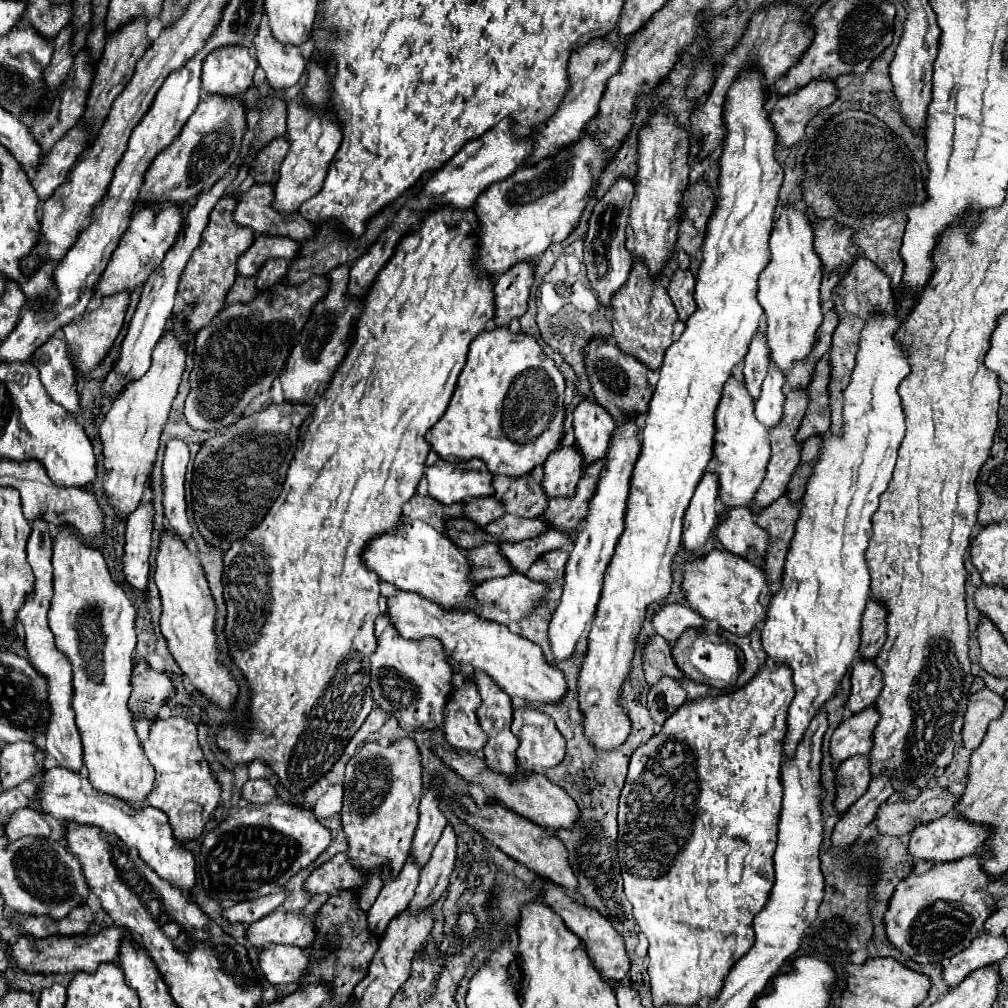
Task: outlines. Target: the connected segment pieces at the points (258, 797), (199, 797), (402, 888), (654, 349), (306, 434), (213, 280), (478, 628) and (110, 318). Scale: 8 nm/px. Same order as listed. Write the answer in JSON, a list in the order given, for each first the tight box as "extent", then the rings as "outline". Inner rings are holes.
[{"extent":[243,780,277,804],"outline":[[[249,780],[243,786],[243,796],[253,804],[267,804],[277,800],[277,790],[269,780]]]},{"extent":[143,718,221,840],"outline":[[[187,718],[157,720],[151,726],[151,734],[143,744],[143,750],[155,768],[155,784],[147,804],[163,810],[169,816],[177,840],[199,838],[221,800],[221,784],[203,756],[197,740],[197,726]]]},{"extent":[367,856,423,936],"outline":[[[409,856],[397,876],[389,876],[389,872],[385,872],[383,890],[367,912],[371,932],[381,936],[387,924],[409,906],[409,900],[415,896],[421,870],[423,868],[417,868],[417,864],[413,864],[413,858]]]},{"extent":[613,260,679,370],"outline":[[[641,260],[633,262],[633,270],[625,286],[613,296],[613,340],[625,352],[643,362],[649,370],[659,370],[665,350],[673,344],[673,326],[679,322],[677,310],[661,286],[659,278],[651,278]]]},{"extent":[217,206,495,794],"outline":[[[435,206],[423,214],[421,224],[415,232],[407,232],[407,236],[401,238],[399,246],[395,248],[395,254],[377,274],[371,290],[363,300],[363,312],[355,322],[353,342],[345,354],[345,360],[339,364],[337,372],[333,374],[329,388],[319,396],[319,402],[315,404],[313,414],[301,424],[297,450],[291,460],[279,498],[275,500],[275,504],[271,506],[263,522],[257,528],[253,528],[243,540],[233,542],[225,554],[225,570],[223,570],[223,588],[225,588],[225,602],[227,602],[225,634],[229,638],[231,656],[235,664],[243,670],[253,690],[253,698],[251,698],[251,732],[249,728],[245,728],[245,734],[243,734],[235,726],[227,726],[219,732],[217,744],[229,752],[233,762],[251,762],[255,758],[265,760],[267,764],[273,766],[275,774],[279,776],[279,782],[285,788],[289,788],[293,794],[309,788],[323,774],[331,770],[331,766],[339,760],[343,748],[353,738],[353,734],[361,728],[361,724],[365,722],[373,706],[371,688],[369,688],[369,654],[373,654],[377,648],[375,618],[381,614],[379,610],[381,580],[373,570],[365,566],[363,552],[373,538],[385,532],[397,530],[403,516],[403,504],[407,504],[415,496],[417,484],[425,472],[425,460],[431,450],[429,442],[425,440],[425,434],[447,410],[447,404],[455,392],[457,378],[465,366],[469,344],[481,330],[485,330],[485,324],[495,316],[493,278],[487,274],[481,274],[481,270],[477,268],[477,258],[479,258],[477,234],[479,234],[479,224],[473,208],[455,210],[451,206]]]},{"extent":[179,194,253,332],"outline":[[[229,194],[217,202],[209,216],[209,224],[203,230],[201,242],[181,274],[179,294],[185,298],[187,304],[195,304],[193,312],[187,316],[189,332],[197,332],[209,325],[213,316],[217,316],[219,308],[225,306],[225,296],[237,278],[237,260],[253,244],[253,230],[235,224],[233,220],[235,208],[237,208],[235,194]]]},{"extent":[387,592,567,704],"outline":[[[399,592],[397,596],[389,596],[387,608],[391,624],[399,630],[403,638],[413,640],[421,640],[427,636],[439,638],[447,656],[451,656],[459,664],[469,664],[475,670],[483,670],[509,696],[523,698],[529,704],[547,704],[561,700],[567,692],[563,672],[545,662],[539,644],[509,632],[505,624],[485,620],[477,612],[443,612],[431,600],[413,596],[411,592]]]},{"extent":[63,292,129,376],"outline":[[[119,292],[119,294],[107,296],[107,298],[103,298],[103,304],[97,310],[89,312],[89,314],[83,314],[77,324],[71,322],[71,324],[67,324],[63,328],[65,340],[67,340],[69,348],[71,348],[71,352],[77,356],[77,364],[75,366],[77,366],[77,372],[81,376],[87,374],[93,366],[97,366],[105,358],[109,348],[113,346],[117,334],[121,332],[127,304],[129,304],[129,292]]]}]

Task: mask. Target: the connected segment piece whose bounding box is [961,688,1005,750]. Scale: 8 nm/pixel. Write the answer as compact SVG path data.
M989 688L975 692L969 698L969 706L965 712L965 726L963 726L963 744L969 750L979 748L985 738L987 726L991 720L999 718L1005 708L1005 698L991 692Z

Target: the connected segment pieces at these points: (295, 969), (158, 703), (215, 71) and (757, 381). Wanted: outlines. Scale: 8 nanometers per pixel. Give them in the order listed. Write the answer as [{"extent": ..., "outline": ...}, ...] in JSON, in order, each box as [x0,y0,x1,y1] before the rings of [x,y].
[{"extent":[259,946,309,984],"outline":[[[265,946],[259,954],[259,964],[263,970],[263,976],[275,984],[287,984],[297,982],[301,976],[305,976],[305,968],[309,968],[309,956],[305,956],[305,948],[297,946]]]},{"extent":[129,660,177,722],"outline":[[[145,660],[135,662],[131,686],[133,692],[129,698],[129,710],[133,712],[135,722],[155,722],[165,702],[169,702],[177,694],[177,688],[173,686],[171,678],[167,674],[155,672]]]},{"extent":[203,46,257,98],"outline":[[[245,46],[217,48],[203,60],[203,90],[237,98],[253,84],[257,60]]]},{"extent":[743,324,769,400],"outline":[[[763,324],[755,334],[755,338],[751,340],[749,354],[745,356],[745,368],[743,368],[747,390],[755,400],[761,394],[761,384],[767,376],[767,370],[769,370],[769,348],[765,342],[765,324]]]}]

